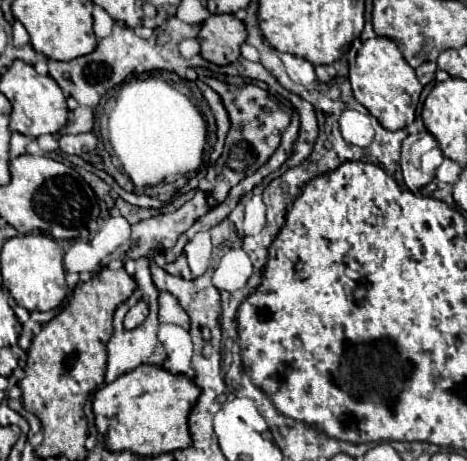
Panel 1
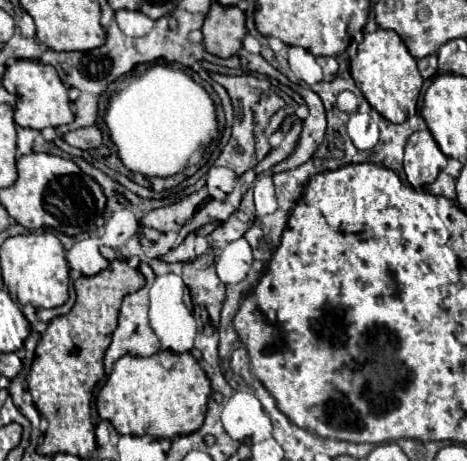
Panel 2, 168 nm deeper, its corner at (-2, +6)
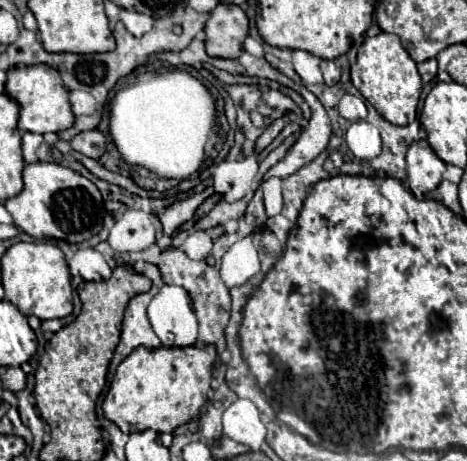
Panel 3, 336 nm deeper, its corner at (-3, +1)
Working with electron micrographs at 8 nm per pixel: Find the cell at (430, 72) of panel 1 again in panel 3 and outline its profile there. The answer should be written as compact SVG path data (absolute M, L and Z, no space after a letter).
M428 59L428 61L424 61L424 63L418 63L418 71L420 71L424 83L432 81L432 79L436 77L436 71L438 71L438 63L436 63L436 59Z

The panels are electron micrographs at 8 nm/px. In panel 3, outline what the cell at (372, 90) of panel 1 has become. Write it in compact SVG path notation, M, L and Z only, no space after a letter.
M392 33L368 37L358 49L358 61L352 65L352 83L386 121L392 121L392 125L408 125L416 119L422 79L418 75L416 63L402 47L400 37Z

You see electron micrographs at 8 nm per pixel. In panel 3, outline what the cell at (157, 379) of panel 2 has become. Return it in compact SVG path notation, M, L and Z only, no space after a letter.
M206 345L204 349L198 347L158 347L158 349L146 349L136 347L116 369L114 379L110 383L110 389L104 397L102 409L104 417L120 427L122 433L138 433L152 429L156 433L174 433L178 427L190 423L194 417L200 415L202 405L208 401L208 389L212 381L212 369L214 369L216 349L212 345Z

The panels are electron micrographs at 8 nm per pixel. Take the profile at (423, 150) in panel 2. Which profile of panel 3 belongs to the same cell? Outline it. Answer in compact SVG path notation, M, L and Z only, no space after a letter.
M426 139L414 141L406 153L408 187L418 199L434 191L446 173L446 163L432 151Z

